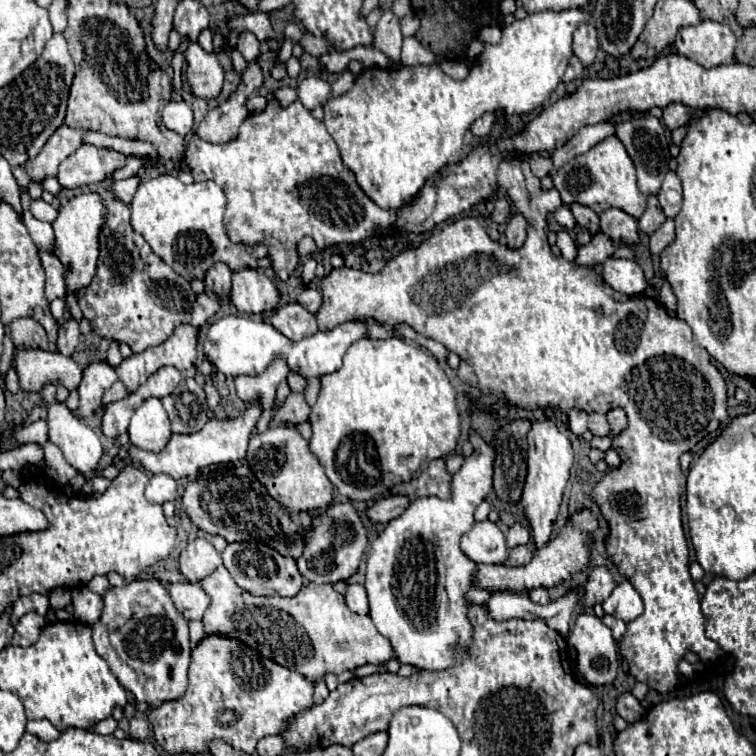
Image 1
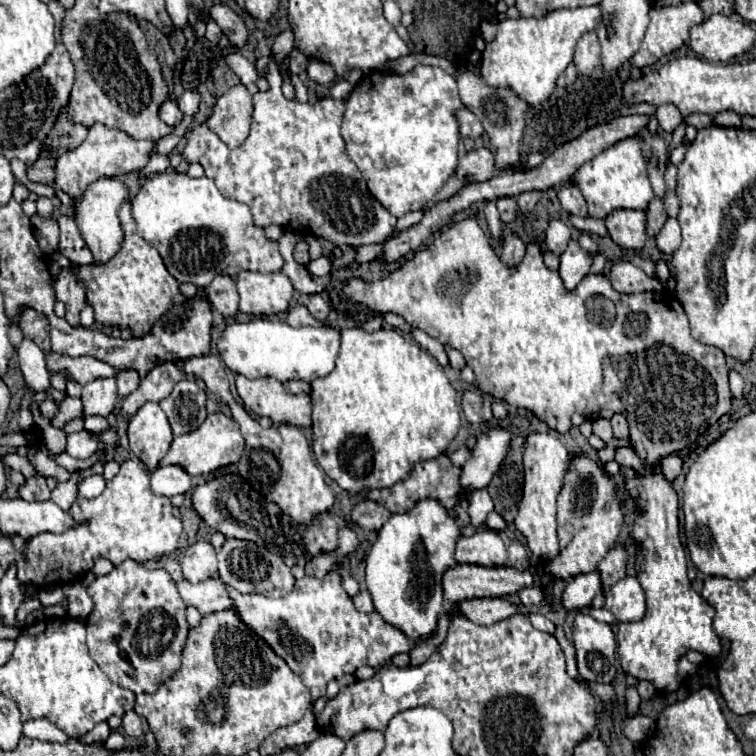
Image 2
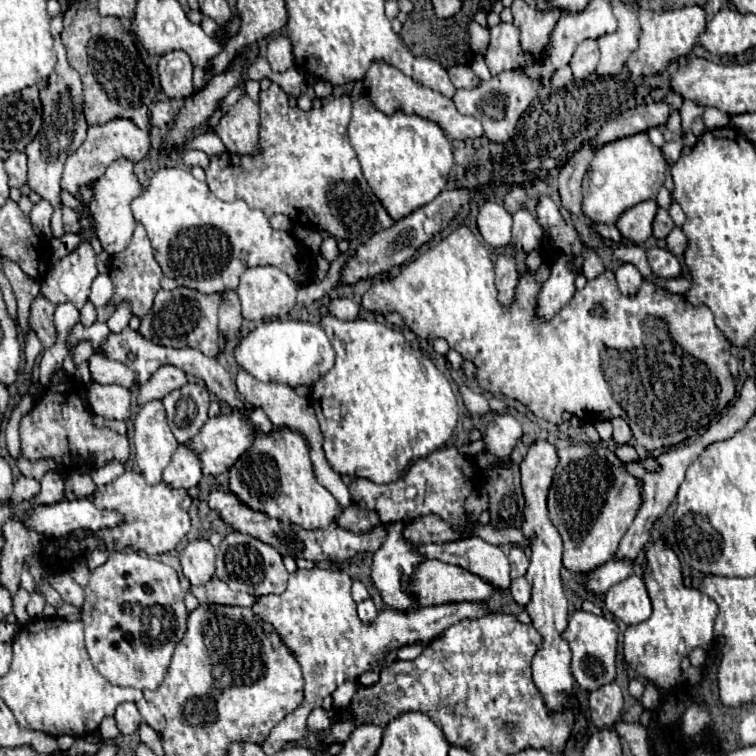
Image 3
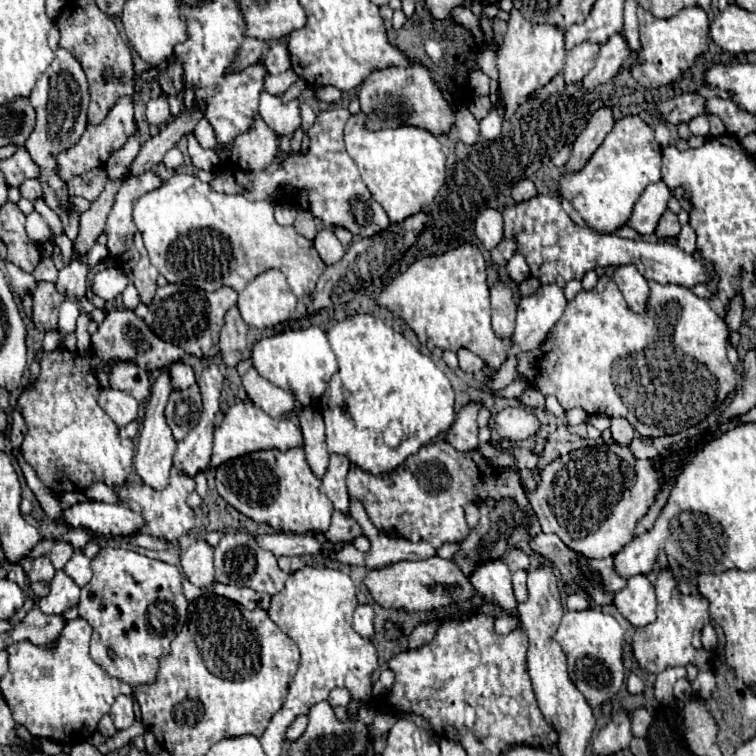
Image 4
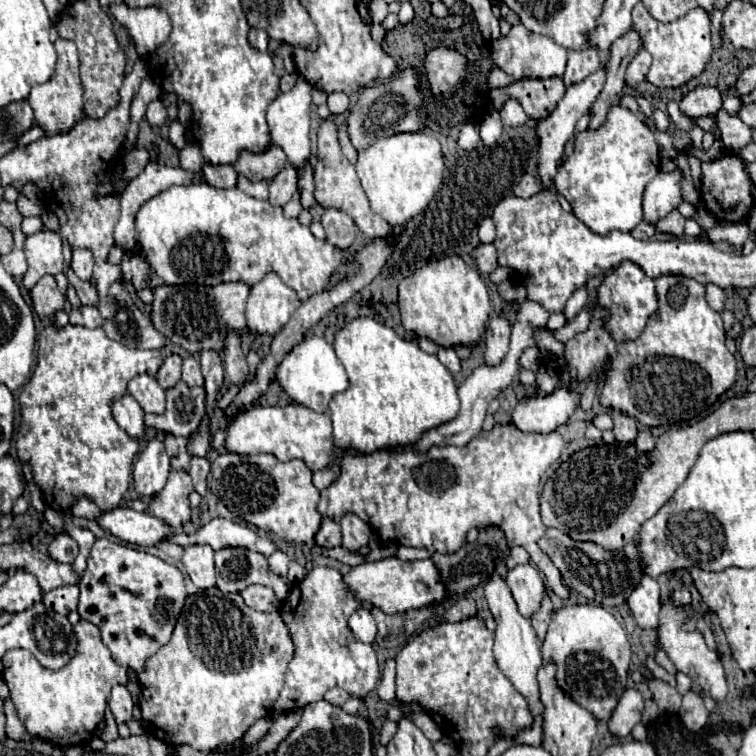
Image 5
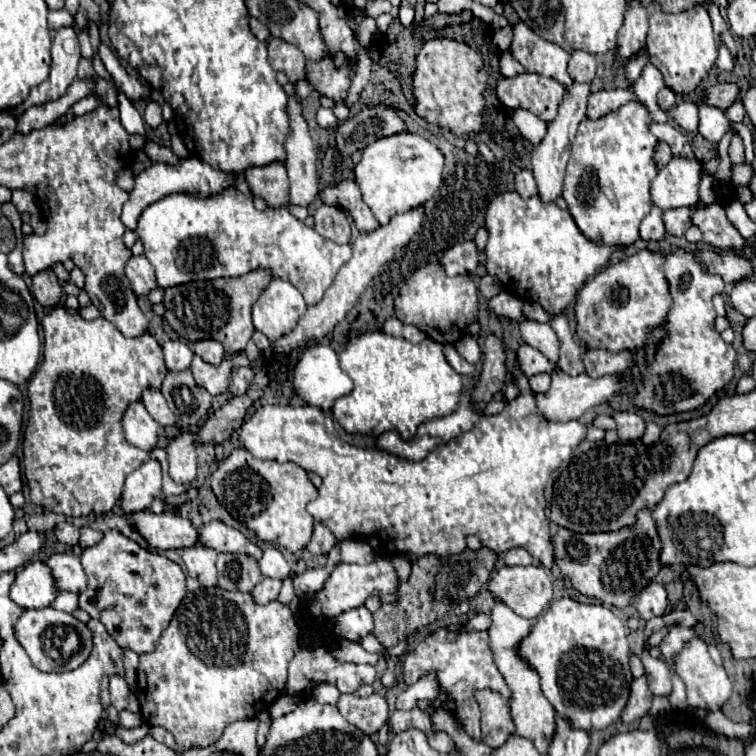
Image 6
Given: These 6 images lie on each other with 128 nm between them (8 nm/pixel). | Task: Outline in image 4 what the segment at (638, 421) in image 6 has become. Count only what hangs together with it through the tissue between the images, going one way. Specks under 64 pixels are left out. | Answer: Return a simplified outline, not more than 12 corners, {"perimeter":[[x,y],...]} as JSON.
{"perimeter":[[612,418],[612,438],[628,446],[634,428],[626,418]]}

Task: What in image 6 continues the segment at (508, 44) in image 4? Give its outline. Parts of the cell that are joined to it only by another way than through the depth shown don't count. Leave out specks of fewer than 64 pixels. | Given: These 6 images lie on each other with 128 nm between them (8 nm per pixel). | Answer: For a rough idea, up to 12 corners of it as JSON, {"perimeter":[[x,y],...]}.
{"perimeter":[[524,22],[510,52],[528,72],[572,86],[570,54]]}

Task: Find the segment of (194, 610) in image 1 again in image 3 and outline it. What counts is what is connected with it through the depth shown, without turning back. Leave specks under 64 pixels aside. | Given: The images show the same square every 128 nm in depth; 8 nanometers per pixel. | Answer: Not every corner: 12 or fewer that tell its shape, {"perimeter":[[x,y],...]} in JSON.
{"perimeter":[[220,578],[190,586],[200,604],[252,606],[256,596],[234,592]]}

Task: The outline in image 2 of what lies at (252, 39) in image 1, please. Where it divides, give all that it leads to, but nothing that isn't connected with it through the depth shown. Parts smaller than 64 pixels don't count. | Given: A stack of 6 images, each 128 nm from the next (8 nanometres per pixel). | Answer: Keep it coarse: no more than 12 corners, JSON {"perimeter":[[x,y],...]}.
{"perimeter":[[214,4],[208,16],[234,46],[246,44],[242,18],[226,4]]}

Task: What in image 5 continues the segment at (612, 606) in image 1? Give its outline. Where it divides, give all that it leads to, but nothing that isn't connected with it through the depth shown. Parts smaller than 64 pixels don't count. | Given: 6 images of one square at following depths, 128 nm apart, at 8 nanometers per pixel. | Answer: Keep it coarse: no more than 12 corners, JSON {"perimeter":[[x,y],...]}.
{"perimeter":[[644,576],[628,596],[634,620],[644,630],[658,626],[660,586]]}

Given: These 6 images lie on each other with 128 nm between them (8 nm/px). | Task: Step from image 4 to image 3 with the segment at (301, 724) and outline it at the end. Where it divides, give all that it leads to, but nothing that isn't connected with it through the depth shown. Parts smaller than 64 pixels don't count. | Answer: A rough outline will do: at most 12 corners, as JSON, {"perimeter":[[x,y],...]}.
{"perimeter":[[322,708],[308,716],[308,730],[322,732],[330,728],[330,718]]}

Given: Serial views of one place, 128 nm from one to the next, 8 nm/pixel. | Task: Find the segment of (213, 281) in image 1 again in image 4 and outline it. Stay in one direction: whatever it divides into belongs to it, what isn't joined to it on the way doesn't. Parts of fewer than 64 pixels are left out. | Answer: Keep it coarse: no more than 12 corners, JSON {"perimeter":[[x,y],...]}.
{"perimeter":[[230,308],[220,330],[220,354],[236,368],[248,346],[238,308]]}

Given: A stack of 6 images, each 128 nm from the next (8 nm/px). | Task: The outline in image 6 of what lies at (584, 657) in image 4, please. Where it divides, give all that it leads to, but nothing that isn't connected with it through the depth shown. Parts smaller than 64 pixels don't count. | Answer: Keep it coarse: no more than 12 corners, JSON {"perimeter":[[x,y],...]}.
{"perimeter":[[560,598],[518,646],[574,730],[628,698],[626,628]]}

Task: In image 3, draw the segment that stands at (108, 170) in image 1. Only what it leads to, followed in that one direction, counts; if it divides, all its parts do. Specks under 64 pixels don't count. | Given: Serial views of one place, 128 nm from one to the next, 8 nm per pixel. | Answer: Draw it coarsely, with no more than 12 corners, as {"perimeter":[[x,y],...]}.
{"perimeter":[[128,118],[90,126],[66,158],[61,188],[78,194],[120,156],[138,162],[148,132]]}

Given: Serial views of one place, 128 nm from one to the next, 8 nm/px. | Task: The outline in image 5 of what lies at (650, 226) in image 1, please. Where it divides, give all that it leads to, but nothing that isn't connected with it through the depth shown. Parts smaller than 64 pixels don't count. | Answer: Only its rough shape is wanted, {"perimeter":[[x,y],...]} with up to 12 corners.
{"perimeter":[[678,210],[656,222],[656,230],[684,234],[686,218]]}

